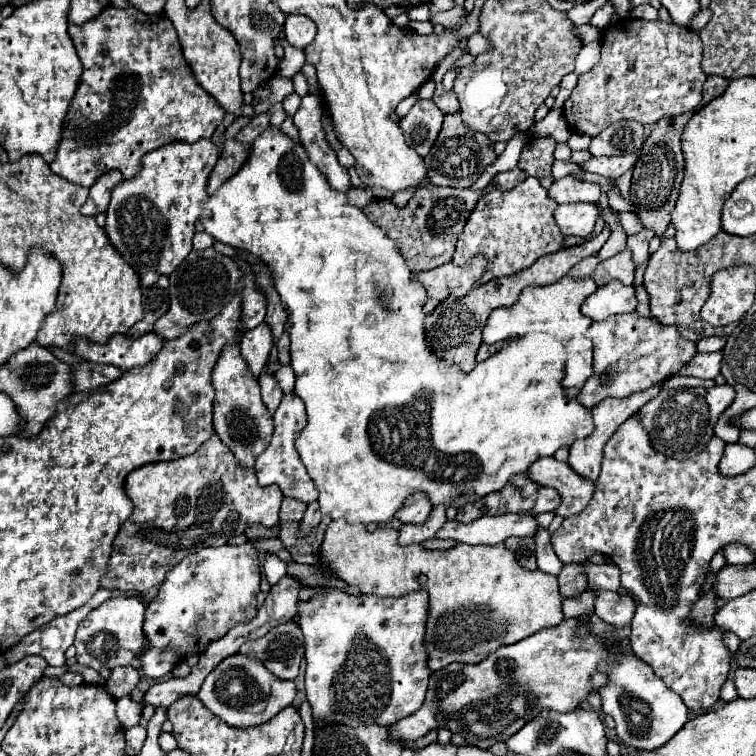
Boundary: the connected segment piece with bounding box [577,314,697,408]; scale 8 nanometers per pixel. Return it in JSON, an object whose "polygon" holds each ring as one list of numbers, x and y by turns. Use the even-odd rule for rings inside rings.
{"polygon":[[639,314,613,316,611,320,593,322,593,326,587,330,587,336,595,346,595,376,585,382,577,396,577,400,587,408,593,408,607,396,625,398,633,392,651,388,653,384,677,374,677,368,687,364,697,352,695,344,681,338,677,328,659,324]]}

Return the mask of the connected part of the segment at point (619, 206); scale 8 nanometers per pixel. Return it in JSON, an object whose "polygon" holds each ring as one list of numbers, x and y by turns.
{"polygon":[[613,186,609,192,607,192,607,198,609,198,609,206,613,206,615,210,635,210,621,194,619,194,619,188,617,186]]}

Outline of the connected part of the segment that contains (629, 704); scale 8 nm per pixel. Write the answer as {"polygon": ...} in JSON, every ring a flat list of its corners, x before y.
{"polygon":[[619,642,611,644,617,662,603,662,603,672,609,674,609,684,599,690,603,700,603,712,615,720,617,740,635,752,655,750,667,744,689,720,687,706,655,676,649,664,639,660,633,652,621,650]]}

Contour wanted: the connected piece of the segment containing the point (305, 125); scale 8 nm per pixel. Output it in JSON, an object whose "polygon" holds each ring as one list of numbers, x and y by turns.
{"polygon":[[307,94,301,98,299,110,293,114,293,124,299,130,299,140,305,146,307,154,311,156,311,162,315,162,321,172,325,172,327,180,335,190,345,192,351,186,349,174,347,168,339,164,335,150,327,142,321,118,323,118,321,100]]}

